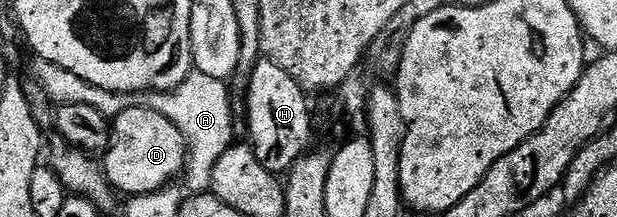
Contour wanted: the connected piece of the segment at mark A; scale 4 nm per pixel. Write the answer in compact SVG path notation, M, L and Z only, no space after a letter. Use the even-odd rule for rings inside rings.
M40 58L32 61L37 71L40 87L46 97L54 105L83 102L83 106L95 106L99 114L106 116L110 122L123 110L128 108L150 108L163 118L175 122L179 134L183 134L187 149L187 163L183 173L184 187L193 194L205 194L211 189L211 174L215 170L215 162L235 143L233 136L233 100L229 97L229 84L219 78L211 78L208 74L192 71L177 88L166 92L112 92L103 90L103 86L91 86L91 82L83 82L79 74L71 74L71 70L63 70L63 66L55 66Z

